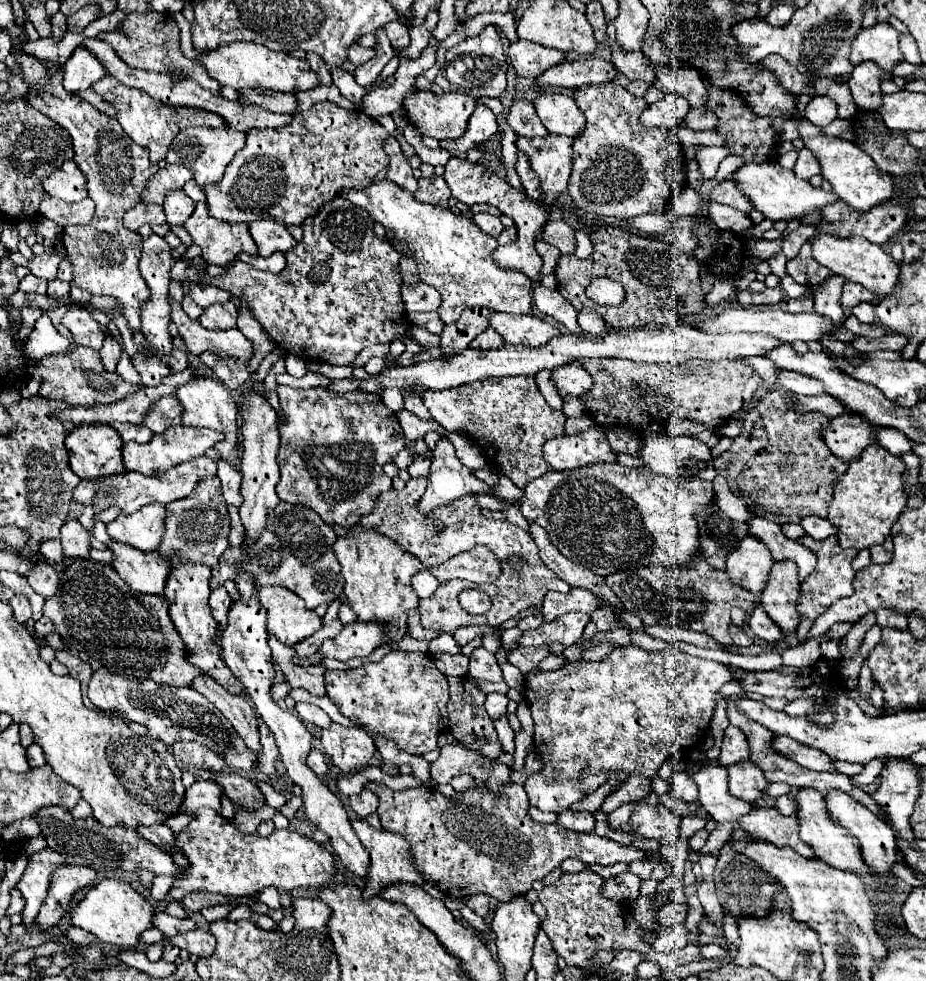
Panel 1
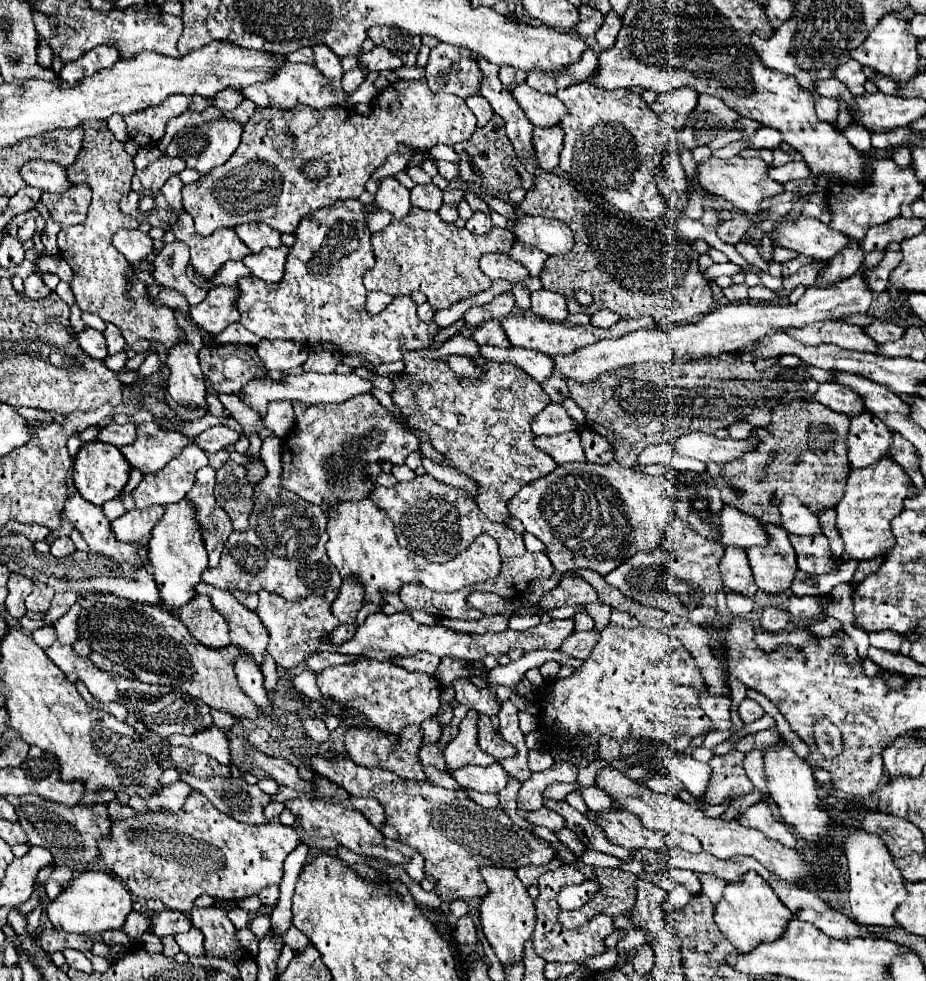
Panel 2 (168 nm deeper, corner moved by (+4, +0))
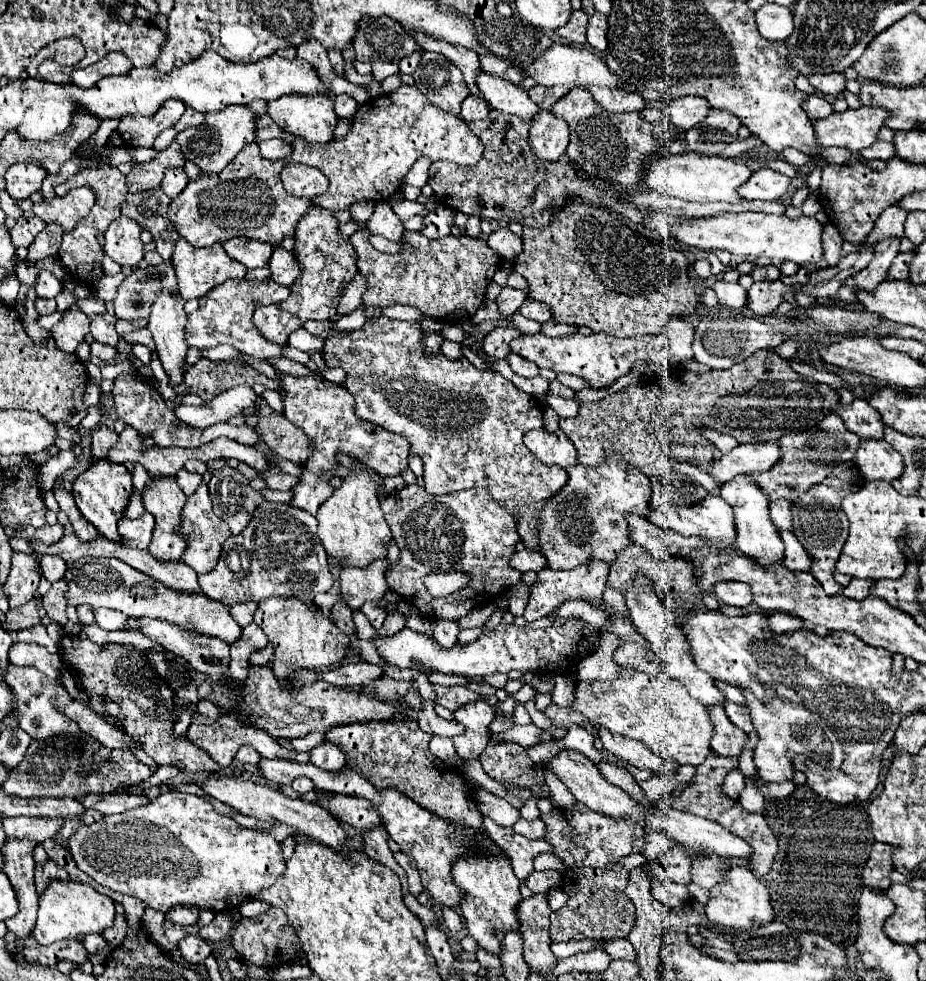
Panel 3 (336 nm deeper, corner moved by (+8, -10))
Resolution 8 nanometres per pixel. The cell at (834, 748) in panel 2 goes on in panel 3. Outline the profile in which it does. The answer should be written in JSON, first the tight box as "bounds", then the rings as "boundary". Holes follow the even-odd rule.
{"bounds":[742,690,844,782],"boundary":[[[742,690],[742,694],[746,696],[746,706],[750,710],[754,728],[758,732],[758,746],[754,750],[754,764],[756,764],[756,772],[760,780],[766,782],[782,782],[782,780],[794,780],[794,762],[792,758],[796,754],[806,754],[808,758],[812,758],[812,762],[820,764],[822,768],[840,768],[842,760],[844,760],[844,752],[842,746],[838,742],[838,738],[834,736],[834,732],[830,732],[828,724],[814,712],[806,710],[806,708],[798,708],[798,704],[790,704],[790,700],[782,700],[780,696],[776,696],[774,700],[770,700],[770,704],[762,704],[752,692]]]}

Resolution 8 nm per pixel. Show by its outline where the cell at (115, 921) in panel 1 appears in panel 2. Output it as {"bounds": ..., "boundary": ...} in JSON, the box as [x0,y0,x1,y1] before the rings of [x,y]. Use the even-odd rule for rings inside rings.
{"bounds":[46,872,132,934],"boundary":[[[84,872],[78,878],[62,886],[58,898],[46,904],[48,920],[56,930],[78,932],[78,934],[100,934],[104,930],[120,930],[126,916],[132,912],[132,896],[126,886],[104,872]]]}

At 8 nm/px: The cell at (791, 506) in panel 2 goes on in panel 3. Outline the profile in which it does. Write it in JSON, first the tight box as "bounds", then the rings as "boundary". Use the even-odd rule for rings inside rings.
{"bounds":[770,500,794,530],"boundary":[[[788,500],[770,502],[770,516],[772,516],[772,522],[776,524],[778,530],[792,530],[794,528],[794,524],[792,524],[792,508],[790,508]]]}

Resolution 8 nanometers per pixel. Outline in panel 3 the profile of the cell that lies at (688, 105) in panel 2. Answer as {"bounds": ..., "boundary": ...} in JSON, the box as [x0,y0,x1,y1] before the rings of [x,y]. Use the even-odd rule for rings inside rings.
{"bounds":[670,96,710,132],"boundary":[[[682,96],[670,102],[672,124],[684,132],[696,126],[698,122],[702,122],[708,110],[710,110],[710,104],[706,104],[706,100],[696,98],[696,96]]]}

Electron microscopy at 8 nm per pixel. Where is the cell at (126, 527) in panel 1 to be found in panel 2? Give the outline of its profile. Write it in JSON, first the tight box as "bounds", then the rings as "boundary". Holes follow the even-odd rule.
{"bounds":[112,506,164,546],"boundary":[[[148,506],[146,510],[138,510],[138,508],[130,510],[112,522],[112,532],[122,542],[148,546],[152,528],[162,518],[162,514],[164,514],[162,506]]]}

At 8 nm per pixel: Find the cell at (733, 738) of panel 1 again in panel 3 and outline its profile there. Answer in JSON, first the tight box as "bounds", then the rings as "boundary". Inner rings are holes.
{"bounds":[624,576,726,708],"boundary":[[[642,576],[634,582],[634,588],[628,588],[628,592],[624,594],[624,600],[626,600],[626,606],[630,610],[630,618],[636,626],[636,630],[648,640],[654,654],[666,664],[668,674],[672,678],[676,678],[678,682],[682,682],[684,688],[688,690],[688,694],[692,698],[700,700],[706,708],[712,708],[714,704],[724,704],[726,696],[716,688],[714,678],[696,666],[696,662],[690,654],[690,644],[682,632],[682,628],[676,624],[674,614],[668,608],[664,608],[664,604],[658,600],[658,596],[654,596],[650,584],[646,584],[646,580],[642,580]]]}

